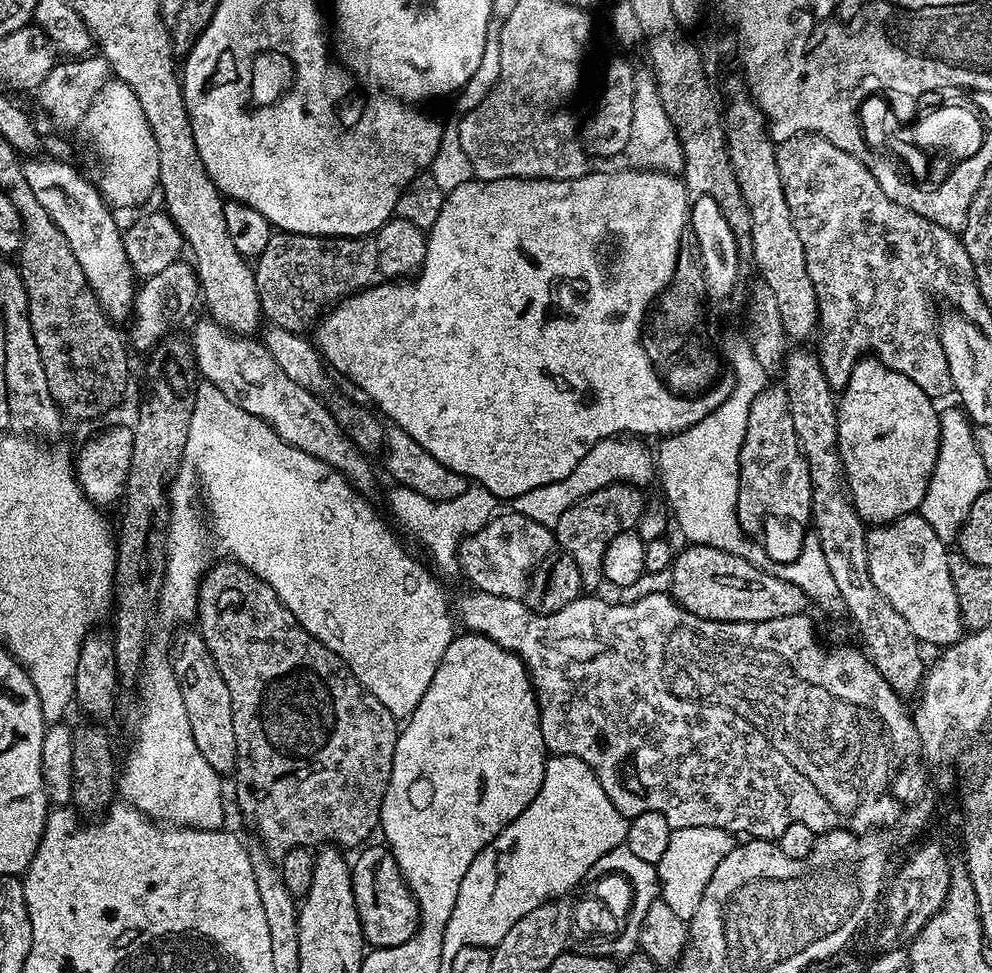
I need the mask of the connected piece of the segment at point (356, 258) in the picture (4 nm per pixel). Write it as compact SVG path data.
M276 230L269 235L266 250L255 257L254 271L263 319L304 334L321 313L345 296L377 283L378 246L372 236L307 236Z

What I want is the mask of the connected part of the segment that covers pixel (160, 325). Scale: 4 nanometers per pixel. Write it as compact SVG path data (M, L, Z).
M181 262L172 263L170 266L166 266L164 270L159 271L158 274L147 277L137 287L130 323L127 325L127 327L129 326L128 332L126 331L127 339L133 349L136 347L140 352L151 353L156 345L169 335L168 327L175 320L190 315L192 307L198 304L196 274L187 263L185 264L181 264Z

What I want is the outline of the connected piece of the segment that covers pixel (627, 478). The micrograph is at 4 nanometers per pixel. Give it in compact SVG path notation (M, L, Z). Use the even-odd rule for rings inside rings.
M613 438L603 440L574 466L566 478L562 478L553 484L547 484L545 488L539 488L533 492L522 494L518 498L518 511L520 515L528 519L555 526L558 518L566 514L570 506L574 506L582 498L594 494L594 490L602 490L611 484L631 484L633 486L645 486L644 484L653 483L654 480L654 456L650 451L648 453L647 443L641 442L636 438ZM520 504L520 505L519 505Z

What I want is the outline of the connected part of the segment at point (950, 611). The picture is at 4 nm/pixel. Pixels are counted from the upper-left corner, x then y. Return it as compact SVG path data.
M919 514L902 516L890 524L881 524L873 527L867 533L868 558L870 576L878 591L902 614L910 630L913 631L921 645L937 644L937 649L943 650L949 644L957 644L960 637L965 635L964 615L960 612L958 594L952 585L950 578L950 566L948 557L950 555L949 545L926 522Z

